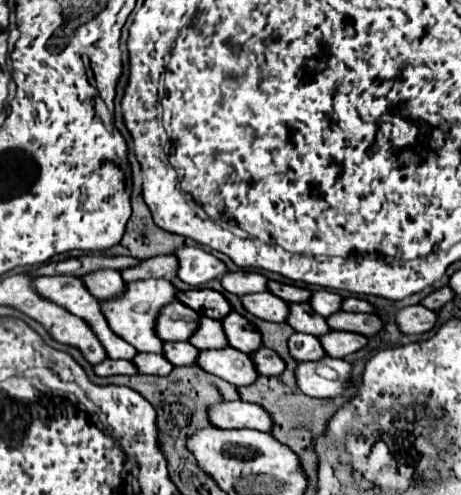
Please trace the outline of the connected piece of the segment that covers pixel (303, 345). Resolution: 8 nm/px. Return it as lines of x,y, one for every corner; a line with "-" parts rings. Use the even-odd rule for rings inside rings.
293,332
289,338
289,352
297,362
307,360
321,360
321,356
327,356
327,352
321,348
321,342
317,336

